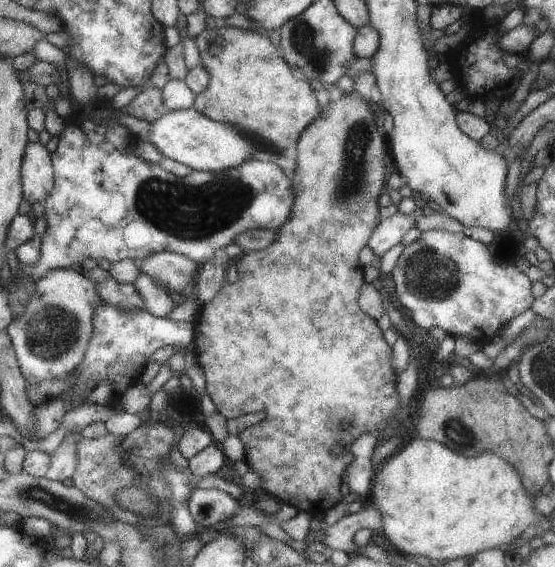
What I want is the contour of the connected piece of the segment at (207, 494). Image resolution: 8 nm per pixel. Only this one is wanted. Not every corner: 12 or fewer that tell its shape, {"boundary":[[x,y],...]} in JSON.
{"boundary":[[194,488],[187,509],[198,526],[212,526],[242,507],[228,493]]}

